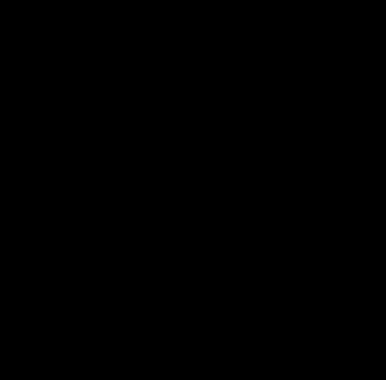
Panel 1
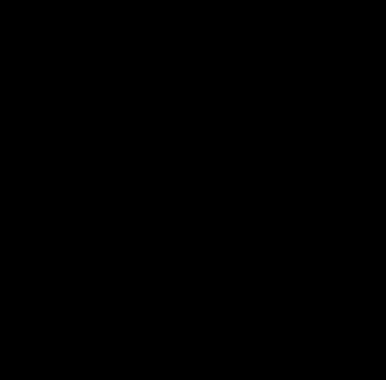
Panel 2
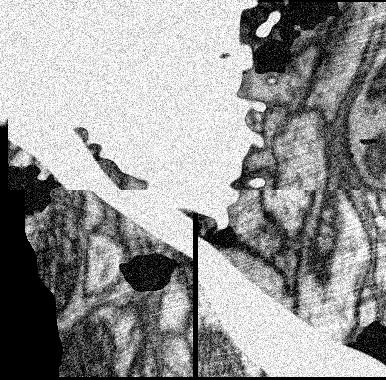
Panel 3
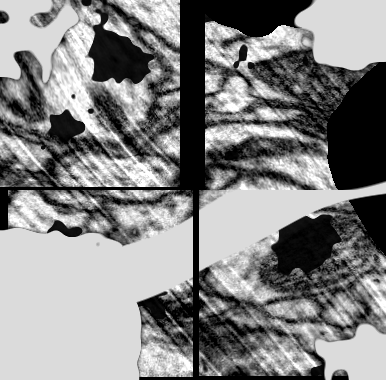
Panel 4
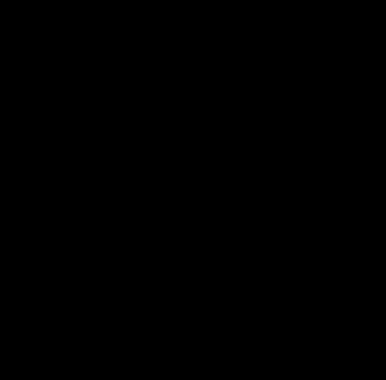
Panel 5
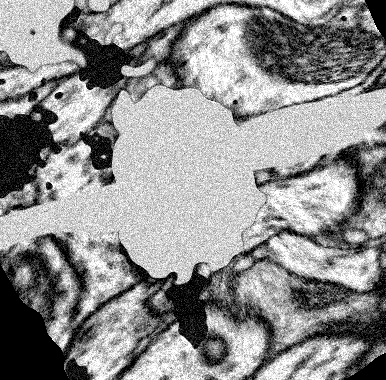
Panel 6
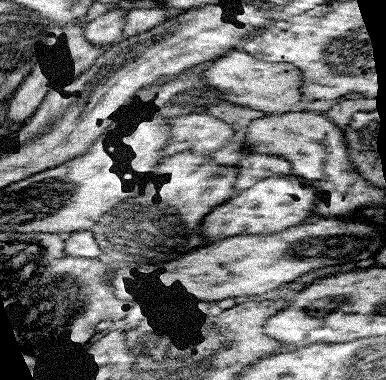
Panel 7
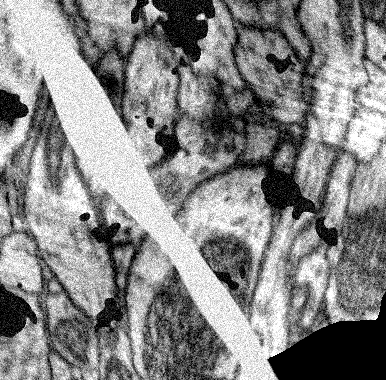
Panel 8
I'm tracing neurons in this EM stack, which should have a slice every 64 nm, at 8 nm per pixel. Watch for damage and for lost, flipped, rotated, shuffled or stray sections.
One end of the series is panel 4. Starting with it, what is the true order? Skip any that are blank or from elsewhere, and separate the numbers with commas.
4, 3, 8, 6, 7

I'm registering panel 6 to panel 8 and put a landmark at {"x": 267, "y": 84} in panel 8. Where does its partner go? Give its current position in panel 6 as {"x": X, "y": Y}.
{"x": 102, "y": 96}

